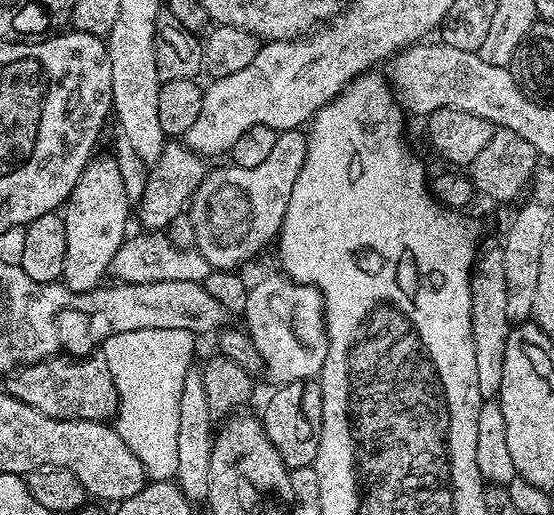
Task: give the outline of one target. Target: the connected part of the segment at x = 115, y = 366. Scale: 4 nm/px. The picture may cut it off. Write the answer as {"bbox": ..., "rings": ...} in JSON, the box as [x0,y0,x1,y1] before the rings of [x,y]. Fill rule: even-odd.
{"bbox":[101,329,196,481],"rings":[[[142,329],[141,331],[125,331],[124,333],[112,333],[101,346],[101,355],[111,372],[111,378],[115,384],[115,390],[119,396],[119,407],[113,418],[113,428],[119,433],[121,439],[128,445],[133,453],[143,464],[146,476],[153,481],[165,481],[174,478],[177,471],[177,403],[181,403],[181,387],[185,383],[185,375],[193,368],[191,356],[195,353],[196,334],[189,331],[173,331],[172,329]]]}

